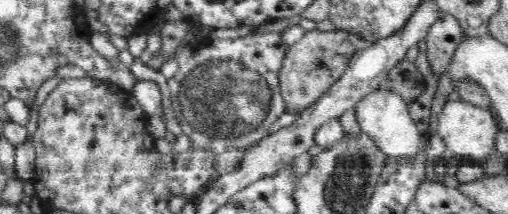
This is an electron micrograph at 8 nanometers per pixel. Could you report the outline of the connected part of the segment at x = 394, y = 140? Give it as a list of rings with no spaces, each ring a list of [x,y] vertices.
[[[376,90],[367,94],[353,108],[359,128],[367,132],[388,156],[410,156],[417,148],[421,133],[410,116],[409,103],[399,94]]]

